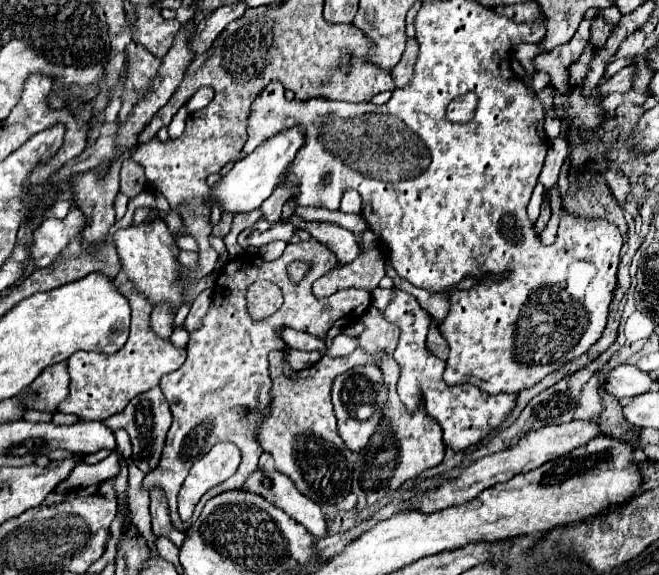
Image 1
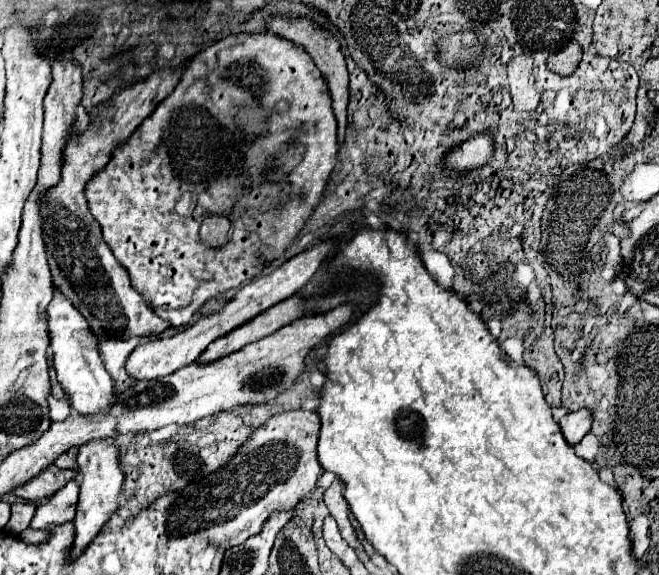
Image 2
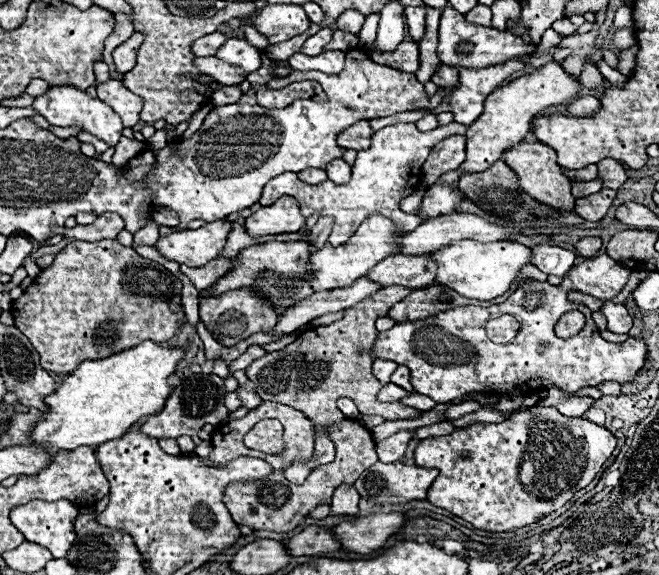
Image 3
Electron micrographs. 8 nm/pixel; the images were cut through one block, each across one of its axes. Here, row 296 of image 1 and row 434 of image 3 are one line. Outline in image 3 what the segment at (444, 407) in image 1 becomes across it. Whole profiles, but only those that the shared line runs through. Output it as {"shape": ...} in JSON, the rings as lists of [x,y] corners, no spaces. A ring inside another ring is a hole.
{"shape":[[[398,430],[396,434],[388,436],[384,442],[376,444],[376,454],[382,462],[396,462],[404,456],[408,442],[414,438],[414,430]]]}

